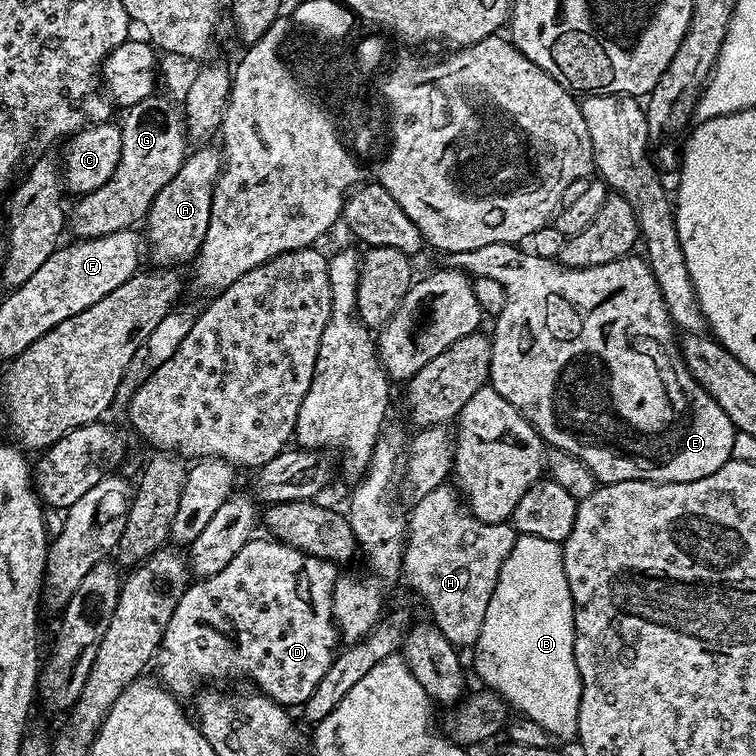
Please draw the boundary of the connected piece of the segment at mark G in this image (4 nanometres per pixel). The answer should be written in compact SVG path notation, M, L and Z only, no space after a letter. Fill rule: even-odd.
M160 94L147 96L145 100L140 100L137 102L133 108L127 109L123 115L124 120L122 119L122 123L120 124L120 133L122 134L122 152L118 158L116 169L114 170L112 177L109 178L105 184L98 186L98 190L83 193L83 195L77 199L80 201L78 201L77 204L73 206L73 208L71 205L70 232L73 232L73 237L92 240L96 236L105 236L106 234L114 234L115 232L122 232L131 229L133 226L136 226L132 224L138 223L139 220L141 223L141 221L147 217L150 206L154 202L154 198L158 198L158 190L162 190L162 188L166 186L168 182L170 182L170 178L174 178L174 174L178 174L178 170L182 166L182 162L184 161L185 156L187 156L190 151L190 137L184 127L184 117L182 115L181 109L177 107L177 105L175 108L175 106L172 105L170 101L163 100L163 98L160 97Z

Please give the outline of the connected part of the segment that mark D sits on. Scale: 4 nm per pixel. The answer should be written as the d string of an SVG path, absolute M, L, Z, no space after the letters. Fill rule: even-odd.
M253 538L249 540L234 558L230 558L230 566L218 570L218 574L206 576L189 583L188 588L182 594L178 606L174 610L174 618L170 618L170 626L166 626L166 634L160 639L160 651L158 653L158 665L160 664L160 673L158 679L167 688L173 696L181 701L188 702L201 691L203 680L232 680L235 676L245 676L245 681L251 682L264 696L269 696L276 704L285 706L303 706L307 704L310 694L314 694L314 689L318 687L318 682L330 670L338 651L338 633L336 630L336 621L332 619L332 599L334 598L334 582L338 575L337 565L331 560L319 560L317 556L308 556L297 548L291 548L275 538L268 540L259 540Z

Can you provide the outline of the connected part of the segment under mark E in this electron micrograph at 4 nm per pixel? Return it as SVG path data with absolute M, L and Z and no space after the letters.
M494 242L494 246L478 246L478 250L469 252L449 252L443 255L443 265L449 269L461 269L473 277L485 276L494 278L494 282L502 282L502 290L508 297L502 306L502 314L494 318L496 329L490 332L492 353L490 354L490 386L506 398L529 420L536 433L544 439L545 445L561 448L566 454L578 458L595 474L600 484L613 484L623 480L652 480L655 484L670 482L694 482L698 478L706 478L706 474L714 474L718 466L732 459L736 427L730 422L726 410L718 406L714 398L695 380L684 364L684 357L678 343L678 332L674 327L670 314L664 305L662 290L658 290L658 282L650 270L647 259L643 255L629 254L621 260L606 262L602 266L589 268L566 268L555 259L538 257L531 250L514 244Z

